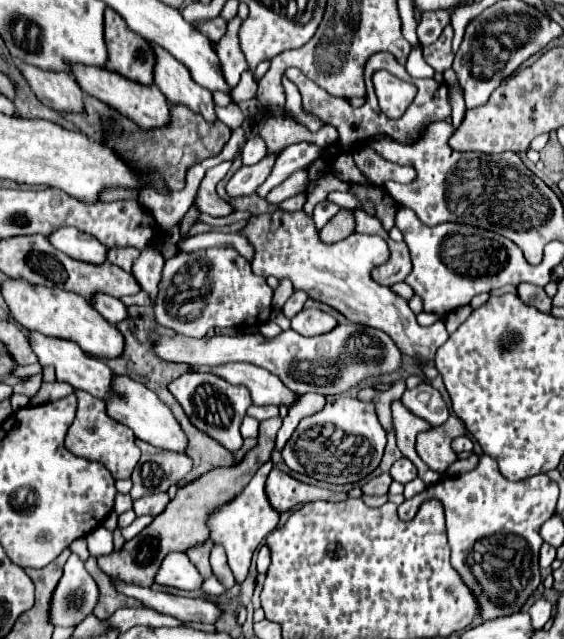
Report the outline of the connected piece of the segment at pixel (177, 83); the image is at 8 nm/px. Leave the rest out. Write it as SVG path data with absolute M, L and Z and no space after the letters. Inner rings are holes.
M153 45L157 53L157 65L155 65L155 85L163 91L163 95L169 99L171 105L183 105L189 107L193 113L201 115L207 123L217 121L213 97L207 89L199 87L187 67L179 63L169 51L163 47Z

